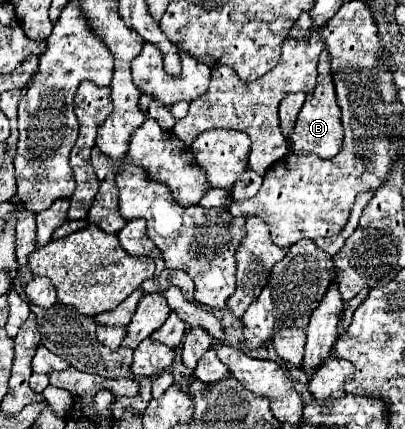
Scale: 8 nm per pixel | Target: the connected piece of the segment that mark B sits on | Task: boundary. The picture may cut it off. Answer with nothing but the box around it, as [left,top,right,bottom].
[289,51,343,159]

